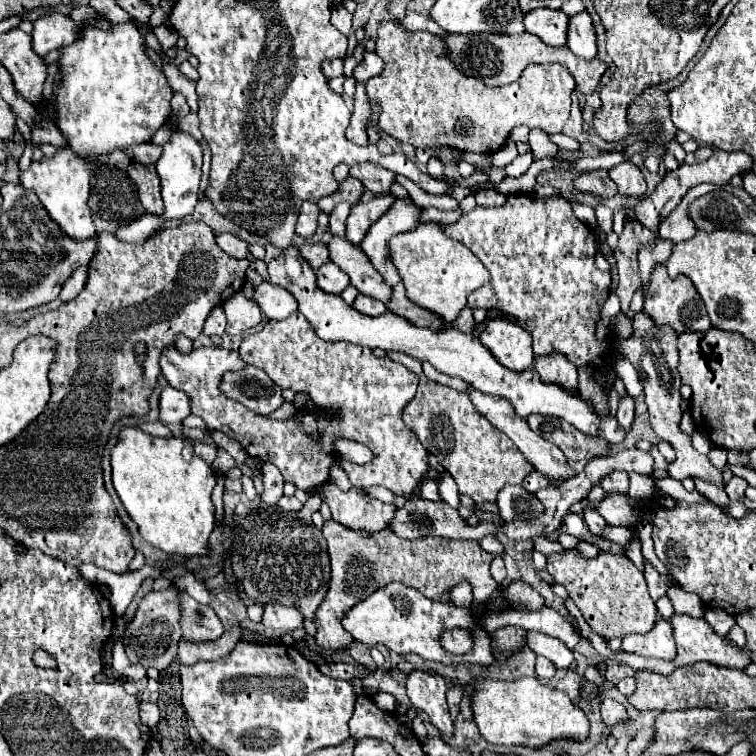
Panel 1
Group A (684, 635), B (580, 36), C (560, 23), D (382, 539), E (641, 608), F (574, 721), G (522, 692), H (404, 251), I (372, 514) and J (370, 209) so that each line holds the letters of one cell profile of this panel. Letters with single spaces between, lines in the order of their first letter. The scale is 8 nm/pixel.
A
B
C
D
E
F G
H
I
J

